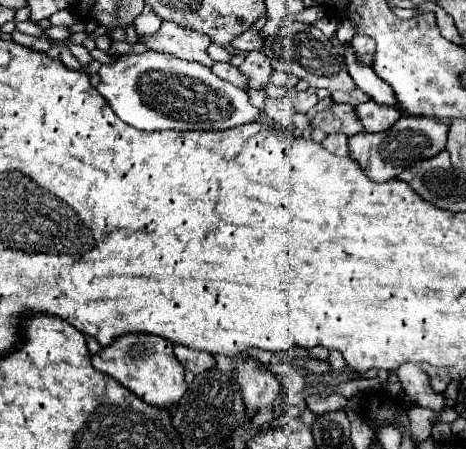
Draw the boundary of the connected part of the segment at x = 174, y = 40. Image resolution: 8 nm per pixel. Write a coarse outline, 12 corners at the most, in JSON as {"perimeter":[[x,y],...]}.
{"perimeter":[[163,21],[155,35],[139,37],[147,49],[179,59],[215,63],[207,35]]}

